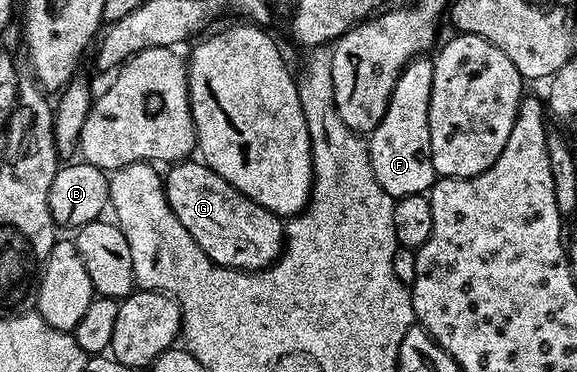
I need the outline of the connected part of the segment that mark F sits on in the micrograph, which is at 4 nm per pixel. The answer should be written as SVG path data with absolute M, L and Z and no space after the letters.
M429 55L416 56L396 78L388 110L368 136L370 161L376 182L392 197L420 196L429 193L435 182L432 142L428 130L428 106L432 98L434 61Z

